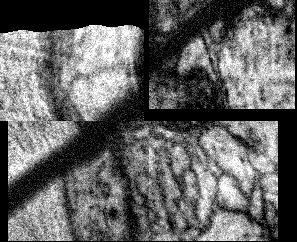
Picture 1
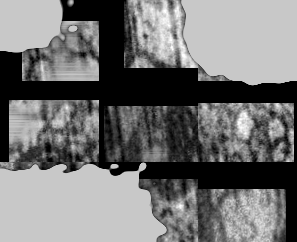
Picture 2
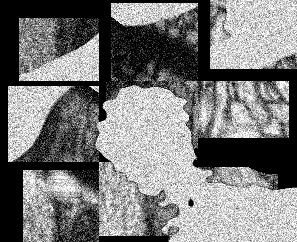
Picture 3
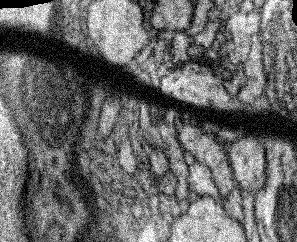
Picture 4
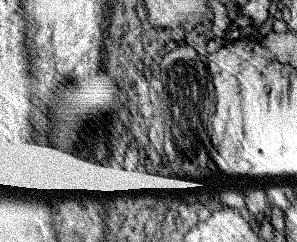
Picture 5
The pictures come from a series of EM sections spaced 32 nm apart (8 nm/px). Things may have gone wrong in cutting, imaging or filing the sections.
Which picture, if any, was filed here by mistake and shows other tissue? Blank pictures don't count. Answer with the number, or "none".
none

